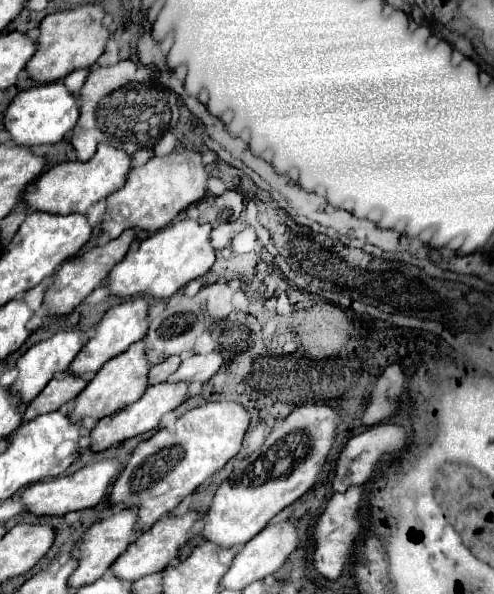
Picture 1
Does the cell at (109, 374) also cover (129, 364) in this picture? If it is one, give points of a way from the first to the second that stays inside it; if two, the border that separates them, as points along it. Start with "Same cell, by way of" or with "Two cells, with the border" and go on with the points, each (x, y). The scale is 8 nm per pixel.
Same cell, by way of (120, 371)

